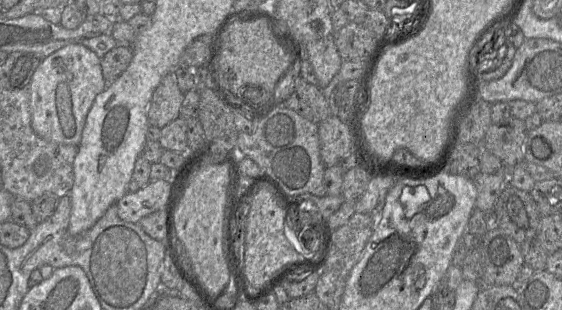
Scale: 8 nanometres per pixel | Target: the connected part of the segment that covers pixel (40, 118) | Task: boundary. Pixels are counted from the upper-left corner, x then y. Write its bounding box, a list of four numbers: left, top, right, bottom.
[28,43,106,146]

